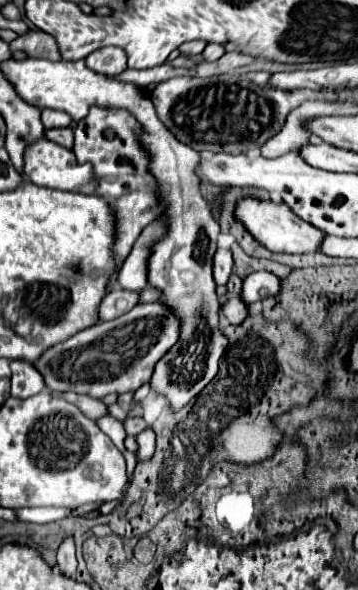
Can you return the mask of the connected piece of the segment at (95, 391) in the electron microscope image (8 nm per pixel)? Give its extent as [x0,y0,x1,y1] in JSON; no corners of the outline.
[33,302,177,398]

